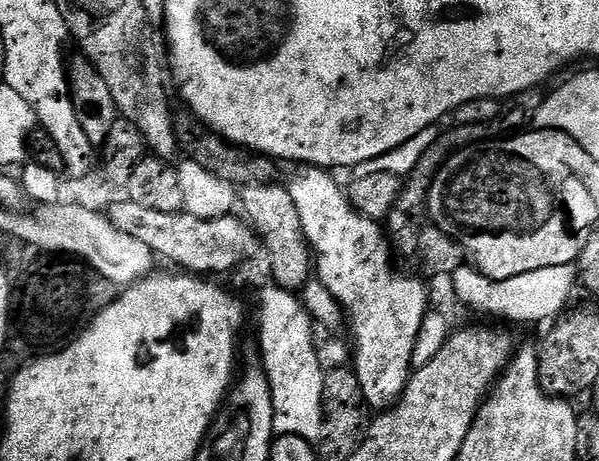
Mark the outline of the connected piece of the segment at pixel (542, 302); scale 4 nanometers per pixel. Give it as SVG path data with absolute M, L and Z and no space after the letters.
M464 264L451 275L453 290L463 303L485 312L511 318L515 322L549 322L558 317L568 307L567 299L570 298L575 284L577 288L579 279L579 270L575 264L543 267L541 270L530 271L529 274L501 280L491 280L478 269Z

